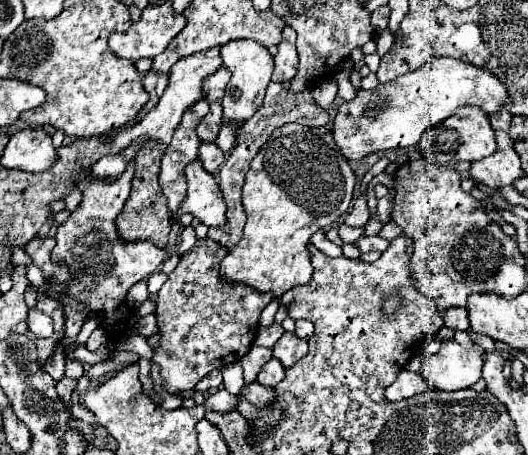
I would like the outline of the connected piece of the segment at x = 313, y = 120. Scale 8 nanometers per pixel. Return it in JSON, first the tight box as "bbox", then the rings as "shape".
{"bbox":[208,83,328,249],"shape":[[[270,83],[268,89],[266,89],[264,105],[260,107],[260,111],[256,111],[252,115],[252,119],[248,119],[244,123],[244,127],[242,127],[242,131],[238,135],[238,143],[236,143],[230,159],[218,171],[220,189],[222,189],[224,203],[226,203],[226,225],[222,225],[222,227],[210,227],[208,237],[214,239],[214,241],[218,241],[222,247],[232,249],[238,243],[238,239],[242,237],[242,227],[246,223],[246,215],[244,215],[242,201],[240,201],[240,189],[242,189],[244,177],[248,173],[250,161],[256,157],[256,153],[260,151],[260,147],[272,137],[272,133],[276,129],[280,129],[282,125],[288,125],[288,123],[300,123],[300,125],[308,125],[308,127],[320,127],[320,125],[326,125],[328,123],[328,113],[326,113],[326,109],[320,109],[314,103],[310,89],[300,91],[300,93],[294,93],[292,89],[284,89],[282,83]]]}

